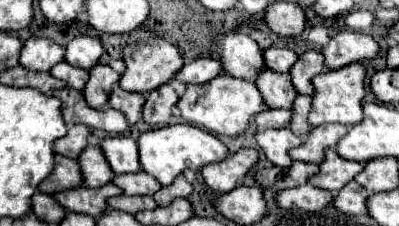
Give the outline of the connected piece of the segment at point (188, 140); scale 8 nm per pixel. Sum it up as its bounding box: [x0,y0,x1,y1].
[139,124,229,186]

